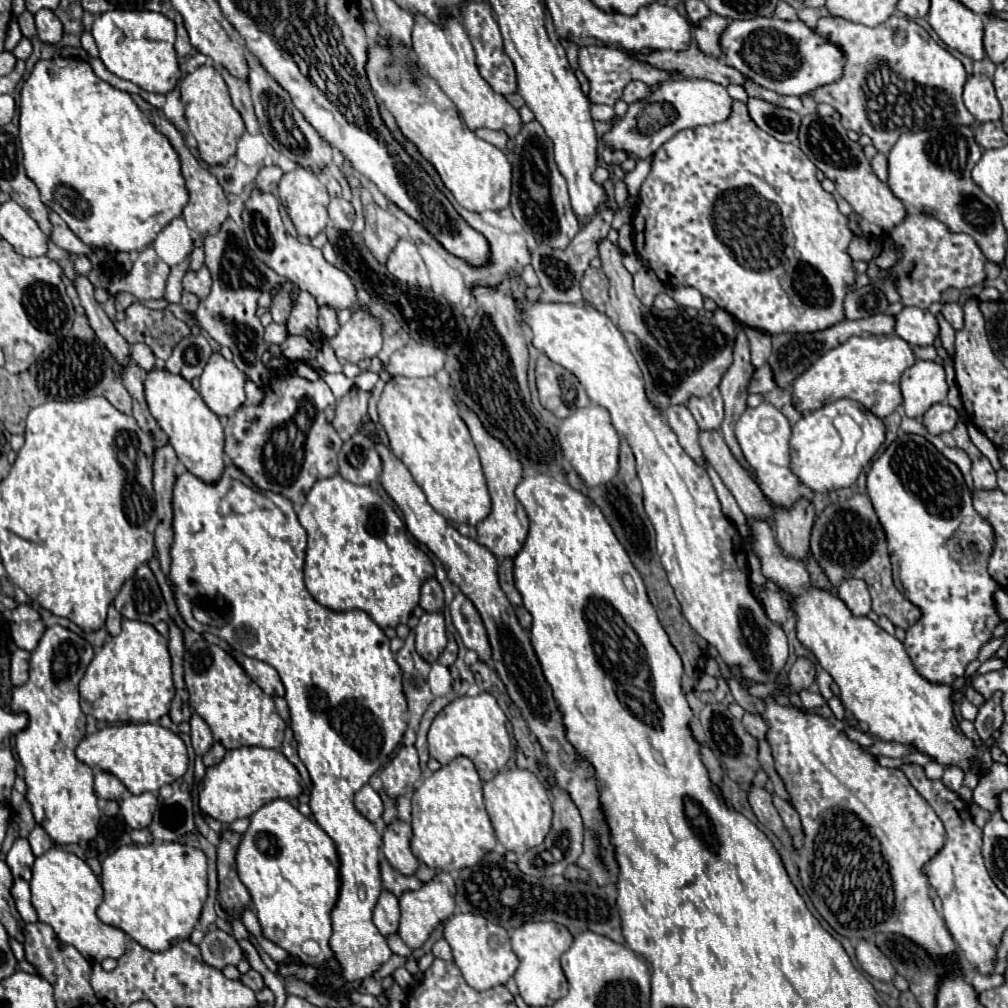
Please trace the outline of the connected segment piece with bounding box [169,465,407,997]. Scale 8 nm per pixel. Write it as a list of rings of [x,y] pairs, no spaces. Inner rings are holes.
[[[229,465],[221,477],[219,483],[215,485],[207,485],[201,479],[197,479],[191,473],[183,473],[181,477],[177,477],[175,481],[175,489],[173,489],[173,531],[175,531],[175,539],[173,539],[173,549],[171,549],[171,581],[175,583],[175,601],[177,607],[183,615],[183,621],[195,629],[197,633],[211,633],[219,639],[223,639],[227,645],[231,645],[233,649],[241,651],[247,657],[255,657],[259,661],[265,661],[267,665],[271,665],[279,677],[281,683],[285,685],[285,701],[289,705],[289,717],[291,717],[291,729],[295,733],[295,741],[297,741],[297,751],[299,751],[299,759],[305,763],[309,777],[311,777],[311,813],[317,821],[317,825],[333,839],[335,847],[337,847],[337,855],[339,855],[339,879],[341,879],[341,887],[339,887],[339,899],[335,909],[331,911],[331,919],[333,919],[333,935],[331,935],[331,949],[333,949],[333,959],[339,963],[339,971],[329,969],[329,967],[313,967],[313,965],[299,965],[295,959],[287,959],[283,963],[277,963],[279,967],[279,975],[281,977],[295,977],[305,981],[307,985],[319,989],[321,993],[329,993],[335,997],[347,997],[349,993],[359,991],[363,979],[371,977],[375,971],[379,971],[379,967],[383,963],[387,963],[393,955],[393,951],[389,949],[385,937],[377,931],[375,923],[373,923],[373,909],[375,903],[383,891],[381,882],[381,873],[379,873],[379,849],[381,849],[381,833],[375,829],[373,823],[369,823],[353,805],[353,795],[355,791],[359,791],[369,779],[371,775],[375,775],[385,761],[389,759],[389,755],[395,751],[395,747],[401,743],[403,733],[407,731],[407,721],[403,719],[405,711],[407,711],[407,697],[403,693],[403,671],[397,665],[391,649],[389,649],[389,637],[375,625],[375,621],[359,609],[353,611],[345,611],[345,613],[337,613],[331,611],[323,605],[319,605],[307,591],[305,581],[303,581],[303,565],[305,565],[305,551],[307,551],[307,531],[299,525],[297,515],[293,511],[293,503],[289,499],[283,499],[283,495],[275,495],[271,491],[259,491],[259,487],[255,487],[251,483],[251,479],[247,479],[237,467]],[[317,979],[325,979],[323,983],[319,983]]]

